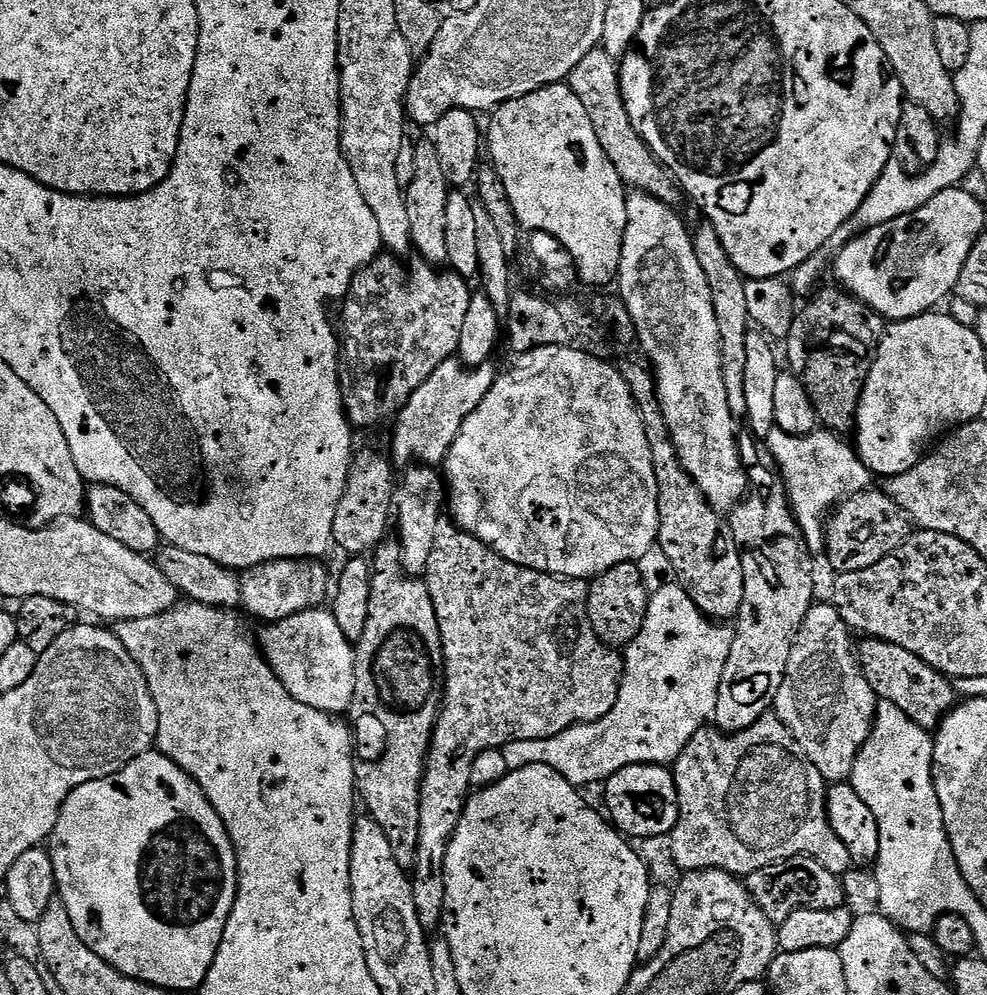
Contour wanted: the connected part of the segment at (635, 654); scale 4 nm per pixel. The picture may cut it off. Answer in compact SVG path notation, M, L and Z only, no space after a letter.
M665 583L658 587L660 589L657 592L655 589L651 593L642 630L627 645L624 681L620 684L620 694L614 710L610 710L610 714L598 722L576 724L554 738L516 741L516 752L520 752L524 760L548 760L546 766L560 772L571 784L577 786L596 784L599 780L600 783L607 782L623 768L635 764L671 765L680 759L684 749L691 745L695 736L707 725L708 719L717 715L720 683L724 680L724 671L732 656L732 636L726 629L711 624L716 622L705 615L687 587L679 588L672 583Z

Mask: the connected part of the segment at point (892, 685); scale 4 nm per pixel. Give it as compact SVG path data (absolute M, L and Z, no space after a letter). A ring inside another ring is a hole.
M868 638L863 642L865 644L861 648L859 645L858 648L859 659L862 661L863 667L874 677L874 684L879 695L883 699L885 696L894 707L901 708L904 712L910 712L913 715L911 717L917 723L926 726L939 725L956 707L958 695L953 688L953 681L931 668L925 660L910 650L885 640Z

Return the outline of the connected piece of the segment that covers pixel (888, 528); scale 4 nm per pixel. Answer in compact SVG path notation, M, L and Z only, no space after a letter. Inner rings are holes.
M874 491L860 492L844 500L831 515L832 521L827 521L826 551L831 567L837 573L847 574L866 570L882 562L882 558L895 552L910 535L908 513L898 507L887 491Z

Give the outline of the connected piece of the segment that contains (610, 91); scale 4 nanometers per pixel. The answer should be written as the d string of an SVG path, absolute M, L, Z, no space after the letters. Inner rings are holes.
M598 52L590 55L586 65L576 68L568 76L566 83L577 95L583 97L592 122L599 129L600 140L606 155L616 165L625 185L646 192L649 196L656 197L657 200L672 202L676 192L678 194L677 181L675 179L672 181L668 177L667 170L656 161L655 154L648 149L647 142L640 137L640 132L636 129L639 127L626 110L626 102L620 85L621 65L615 57L607 57L604 59L606 62L603 62L601 57L603 58L603 55Z

